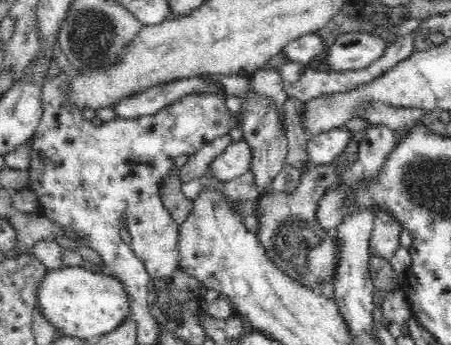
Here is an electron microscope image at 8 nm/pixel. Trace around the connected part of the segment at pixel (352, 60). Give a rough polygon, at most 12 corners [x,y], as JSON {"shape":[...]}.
{"shape":[[347,32],[327,52],[334,72],[362,70],[386,52],[386,40]]}

